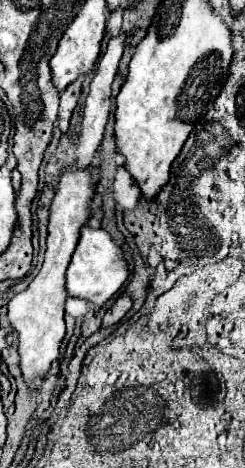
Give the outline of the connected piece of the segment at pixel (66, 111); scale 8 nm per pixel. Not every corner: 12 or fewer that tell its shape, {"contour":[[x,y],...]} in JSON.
{"contour":[[60,96],[60,130],[66,132],[78,96]]}

